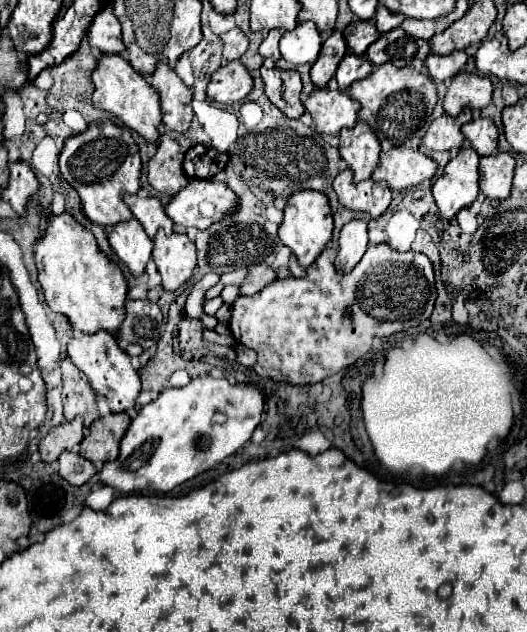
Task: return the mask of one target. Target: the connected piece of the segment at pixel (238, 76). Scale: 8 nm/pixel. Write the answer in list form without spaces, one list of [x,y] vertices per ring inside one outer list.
[[[229,61],[211,75],[211,81],[207,85],[207,97],[221,105],[233,105],[243,101],[251,89],[253,79],[247,69],[239,61]]]

